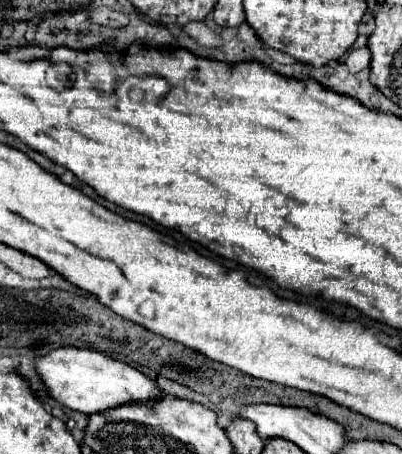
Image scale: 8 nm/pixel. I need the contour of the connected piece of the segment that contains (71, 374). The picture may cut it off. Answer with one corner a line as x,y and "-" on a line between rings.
59,347
55,351
49,351
43,357
35,359
35,371
39,379
43,381
47,395
55,399
57,403
91,415
91,413
101,413
107,409
113,409
121,403
131,403
131,401
149,401
161,395
157,383
143,375
141,371
133,369
127,363
115,361
111,357
105,357
99,351
93,349
77,349
77,347

